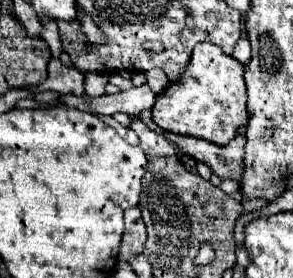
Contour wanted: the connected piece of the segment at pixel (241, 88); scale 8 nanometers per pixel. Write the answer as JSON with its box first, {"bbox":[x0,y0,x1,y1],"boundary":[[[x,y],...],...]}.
{"bbox":[153,44,249,146],"boundary":[[[197,44],[193,48],[191,62],[179,82],[169,84],[157,96],[153,106],[153,122],[175,134],[187,134],[225,146],[241,132],[241,128],[249,124],[243,70],[245,66],[241,62],[237,62],[233,56],[227,56],[215,44]]]}

